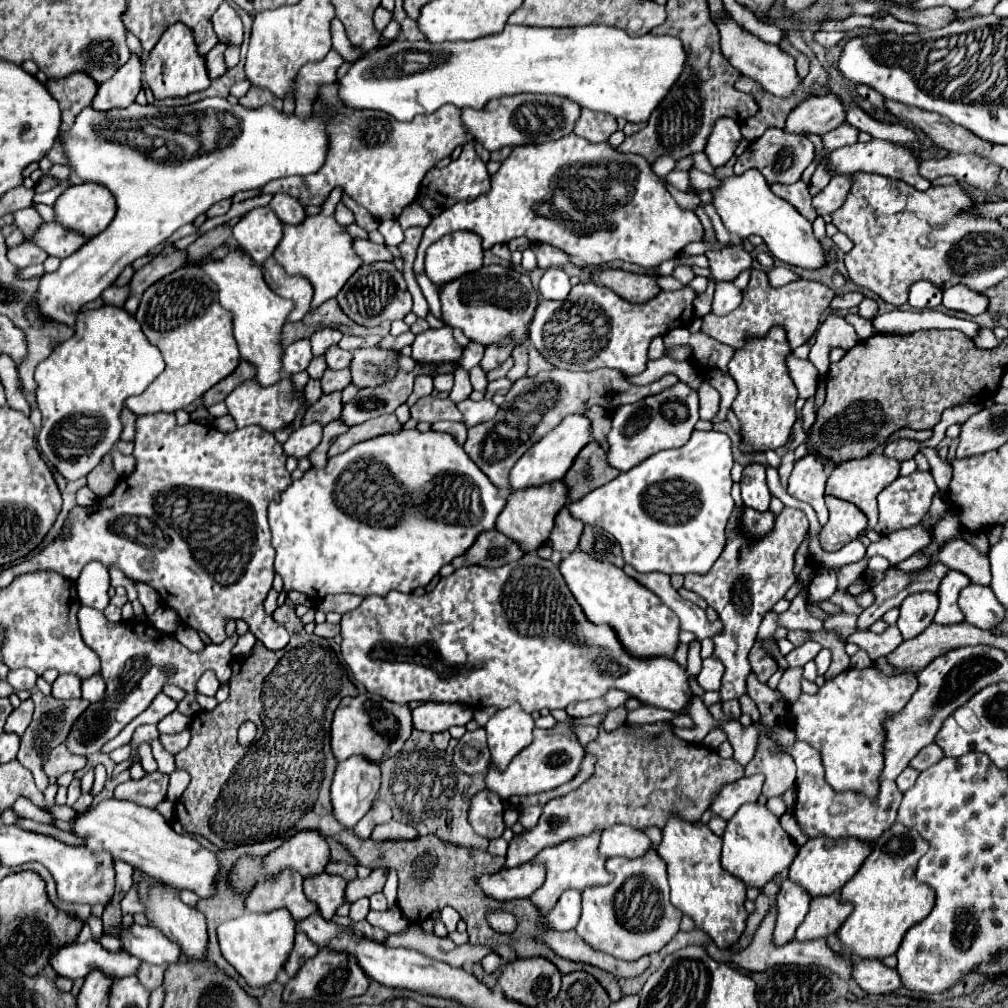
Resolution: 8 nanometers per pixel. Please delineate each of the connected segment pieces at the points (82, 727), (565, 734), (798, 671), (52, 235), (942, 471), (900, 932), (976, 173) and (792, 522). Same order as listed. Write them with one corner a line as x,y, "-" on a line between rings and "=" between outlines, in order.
82,606
78,612
80,632
84,642
100,656
102,660
102,678
106,680
106,698
100,704
90,704
86,712
74,724
66,744
70,752
80,756
90,756
98,752
108,740
112,740
128,722
132,722
138,714
142,714
150,702
162,692
164,684
176,684
185,692
186,696
178,702
177,710
163,718
158,724
160,734
178,734
188,727
201,708
196,703
196,683
198,678
206,672
213,670
221,684
228,684
230,679
230,660
232,648
238,640
238,632
232,634
222,644
212,644
202,652
192,652
182,646
174,634
158,632
150,622
144,620
122,620
110,622
102,616
100,610
=
556,726
550,730
536,728
532,744
526,746
518,756
514,756
514,760
506,766
506,770
498,770
496,766
494,768
490,766
484,776
484,782
486,782
486,788
498,794
502,800
508,800
514,794
522,796
522,794
544,792
568,782
578,772
582,756
584,756
584,748
578,744
570,728
562,728
562,726
=
798,666
798,668
788,668
786,672
784,672
784,676
782,676
782,680
780,680
780,684
782,684
782,694
786,696
786,700
792,704
796,698
798,698
798,694
802,692
800,690
800,680
802,680
802,668
=
42,222
34,236
28,240
56,258
66,258
74,254
74,250
78,250
86,242
86,238
78,236
78,232
64,230
60,224
54,222
=
922,448
920,452
928,458
928,462
930,462
930,466
932,466
932,476
934,476
938,488
940,488
942,492
946,492
948,486
950,486
950,480
952,480
952,468
950,468
950,464
944,462
944,460
940,460
934,448
=
894,824
890,832
878,838
872,854
840,890
840,900
854,906
854,912
836,932
846,952
858,958
886,958
898,950
906,930
932,910
934,890
916,880
916,866
926,848
928,844
922,836
902,824
=
950,154
942,160
922,160
920,174
928,180
950,174
960,184
982,190
996,190
1000,168
976,154
=
784,508
778,516
778,522
764,538
750,538
742,532
742,514
732,530
732,538
726,542
722,556
716,560
714,568
708,574
688,574
684,578
684,588
702,596
708,606
712,606
720,620
722,632
712,638
714,658
724,666
724,678
720,688
720,702
740,698
746,692
746,676
750,674
748,652
756,642
760,622
774,604
786,596
786,592
796,584
794,574
794,556
802,542
806,540
808,518
802,510

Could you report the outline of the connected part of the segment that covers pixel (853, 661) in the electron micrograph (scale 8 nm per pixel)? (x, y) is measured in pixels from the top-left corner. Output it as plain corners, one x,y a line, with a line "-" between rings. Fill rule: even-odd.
860,649
856,654
850,657
850,667
863,669
870,667
872,662
866,651

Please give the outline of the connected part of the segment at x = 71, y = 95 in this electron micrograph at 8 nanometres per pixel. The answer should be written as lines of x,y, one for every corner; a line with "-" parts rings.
72,72
66,78
50,78
46,88
62,106
62,130
66,132
66,128
74,124
76,116
92,104
98,84
86,72

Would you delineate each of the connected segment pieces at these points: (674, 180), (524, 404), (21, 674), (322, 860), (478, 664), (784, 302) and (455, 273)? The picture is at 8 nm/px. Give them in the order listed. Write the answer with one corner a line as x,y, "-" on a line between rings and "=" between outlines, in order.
672,170
670,176
666,176
668,184
678,188
678,190
688,190
690,188
690,180
688,180
688,172
680,172
680,170
=
554,368
540,372
532,378
524,376
512,384
508,394
504,396
504,404
492,420
468,428
468,440
464,444
464,450
500,490
508,490
508,474
512,466
532,444
536,444
542,436
554,430
566,416
584,416
592,406
602,406
604,410
614,412
624,404
632,404
650,394
658,394
662,392
662,388
668,388
676,382
676,374
666,374
658,382
652,382
648,386
636,386
628,382
626,374
610,368
600,368
594,372
570,372
=
22,668
22,670
12,670
8,674
8,684
14,690
32,690
36,686
38,674
34,674
30,668
=
300,832
298,836
292,836
280,848
276,848
274,852
270,852
266,856
242,856
242,858
238,858
234,868
232,868
232,874
230,874
232,890
236,894
248,896
262,876
266,876
266,878
268,876
276,876
276,874
280,874
286,868
300,872
302,878
310,878
310,876
322,874
326,864
328,864
328,860
330,860
330,850
328,850
328,844
326,844
324,836
320,836
318,832
=
524,554
520,560
516,562
508,562
500,568
484,568
484,566
466,566
456,570
454,574
440,578
440,582
436,584
434,590
416,596
416,594
402,594
402,592
388,592
386,596
368,596
364,598
364,602
352,610
346,612
342,616
340,622
340,636
342,636
342,656
346,660
346,664
350,666
354,678
366,686
368,692
378,694
386,700
398,702
398,704
408,704
408,702
426,702
430,700
430,696
434,696
436,702
462,702
468,704
472,708
480,708
480,706
496,706
496,708
506,708
508,704
518,702
528,714
542,710
542,708
566,708
572,702
578,700
594,700
604,696
608,690
618,688
628,692
632,698
638,698
642,704
650,704
656,708
664,708
664,710
674,710
674,712
682,712
682,708
686,706
686,702
690,700
690,688
688,688
688,676
686,670
680,668
680,664
676,664
672,658
666,656
652,656
652,658
636,658
632,656
620,642
618,634
614,632
614,628
610,628
608,624
592,624
590,620
586,620
584,610
580,608
580,604
576,602
576,598
572,596
570,588
566,586
562,574
558,572
558,566
552,560
544,560
538,554
=
752,268
750,272
752,272
752,276
744,290
742,304
726,316
706,314
702,318
702,332
732,348
740,348
744,344
746,336
764,336
776,324
786,328
792,348
798,348
800,344
810,340
820,324
822,312
830,306
830,302
834,298
834,290
820,282
812,282
812,280
798,280
798,282
790,282
786,286
774,288
774,286
770,286
768,274
764,270
=
450,232
436,240
426,252
426,276
434,284
450,282
482,266
482,240
474,232

